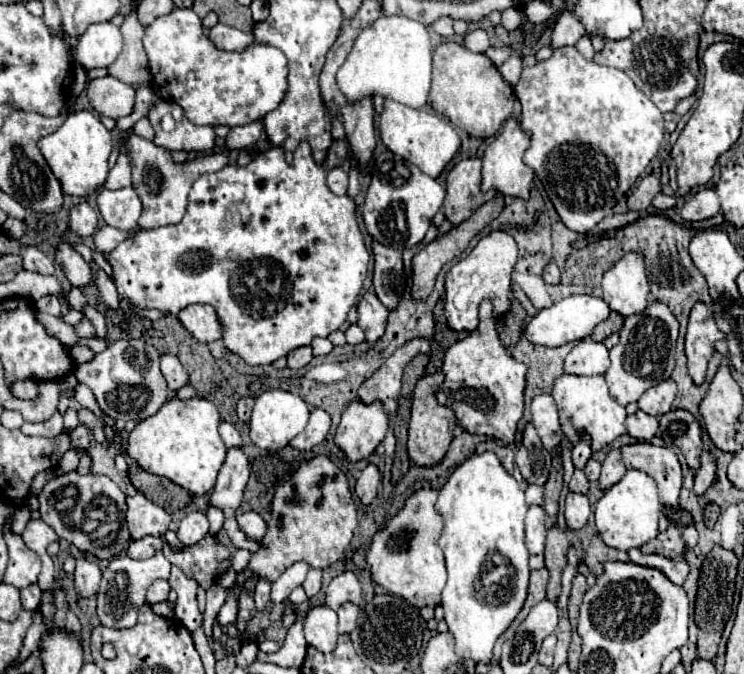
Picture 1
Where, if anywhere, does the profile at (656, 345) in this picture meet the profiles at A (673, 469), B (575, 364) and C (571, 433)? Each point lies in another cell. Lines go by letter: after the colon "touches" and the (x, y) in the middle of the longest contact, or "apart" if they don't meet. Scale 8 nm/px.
A: apart
B: touches (609, 362)
C: touches (610, 393)

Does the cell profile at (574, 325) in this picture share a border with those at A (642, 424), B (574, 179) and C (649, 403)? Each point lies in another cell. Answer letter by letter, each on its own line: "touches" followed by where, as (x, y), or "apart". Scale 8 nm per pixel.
A: apart
B: apart
C: apart

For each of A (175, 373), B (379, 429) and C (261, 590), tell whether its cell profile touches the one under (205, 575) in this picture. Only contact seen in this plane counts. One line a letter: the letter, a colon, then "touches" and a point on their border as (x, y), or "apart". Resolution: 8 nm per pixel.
A: apart
B: apart
C: apart

